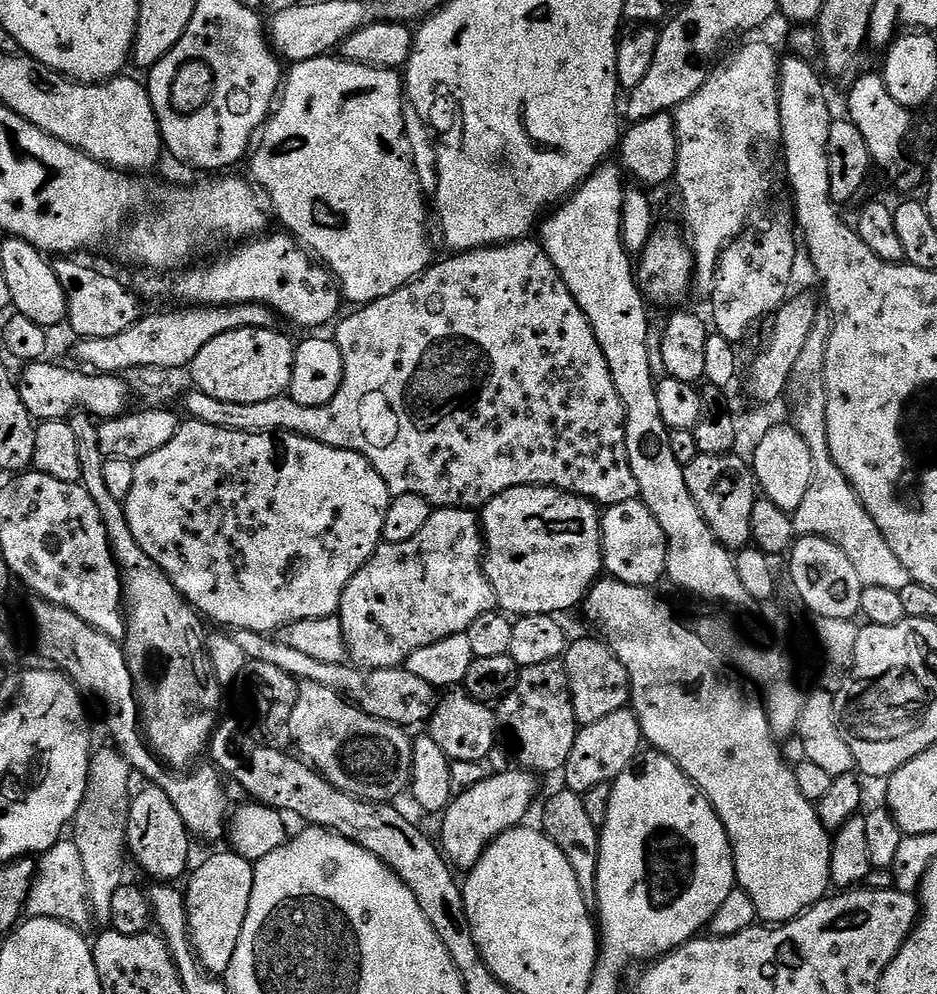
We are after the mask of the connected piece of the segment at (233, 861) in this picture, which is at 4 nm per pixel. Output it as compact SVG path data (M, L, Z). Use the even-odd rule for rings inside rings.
M225 850L202 861L194 872L195 868L187 877L188 888L183 889L188 915L188 938L192 941L192 951L201 968L209 976L220 978L227 973L234 958L234 950L238 950L238 938L250 910L250 894L254 890L254 864L231 850Z

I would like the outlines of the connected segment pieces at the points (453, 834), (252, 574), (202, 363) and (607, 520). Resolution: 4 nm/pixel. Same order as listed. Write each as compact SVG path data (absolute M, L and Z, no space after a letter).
M520 768L513 769L496 776L485 777L482 783L468 788L445 808L441 817L443 820L439 843L453 869L471 870L492 841L525 821L523 819L538 794L539 777Z
M188 418L181 423L178 434L174 434L174 438L162 446L162 450L154 450L154 454L137 462L134 487L122 503L126 522L130 522L134 538L138 538L138 546L146 550L148 557L168 575L170 582L205 621L213 620L216 626L224 630L241 628L251 632L276 634L287 624L310 618L321 620L339 613L346 586L382 543L382 522L386 522L390 493L378 470L374 470L367 458L356 452L331 448L322 442L314 442L310 438L289 432L235 432L218 426L206 426L206 422Z
M243 328L222 334L214 338L214 342L206 342L202 350L198 350L198 358L190 365L195 391L210 394L210 398L218 398L222 402L270 402L281 399L290 386L290 374L294 362L294 344L280 333L271 328Z
M638 498L630 502L609 504L603 509L600 522L600 545L604 551L604 572L611 579L630 587L651 588L666 576L666 534L658 526L658 518Z

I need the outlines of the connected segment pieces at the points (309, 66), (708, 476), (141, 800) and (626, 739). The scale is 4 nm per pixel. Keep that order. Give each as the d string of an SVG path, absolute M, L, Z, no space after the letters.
M332 54L319 56L301 64L292 64L287 69L286 79L282 84L282 95L279 97L274 111L269 115L262 129L262 135L250 156L253 176L251 179L259 185L262 192L262 187L264 187L265 193L263 192L263 195L270 201L270 208L275 219L276 216L280 219L280 224L284 227L281 229L291 236L297 244L307 248L313 257L336 277L336 283L340 285L343 299L347 303L349 300L350 303L356 304L352 306L363 306L373 304L375 300L381 300L394 294L394 290L406 286L411 280L417 280L427 268L432 267L434 263L432 240L428 237L430 204L429 201L428 204L424 201L424 188L420 185L416 164L412 161L411 154L408 153L408 136L404 133L406 93L401 73L391 68L371 68L343 58L335 60L336 58Z
M737 454L726 456L696 456L690 466L684 468L686 486L698 506L702 510L702 518L710 526L710 530L725 544L729 550L747 548L752 544L752 527L750 514L758 499L758 485L749 461Z
M144 786L140 793L138 791L131 797L128 806L127 823L127 845L126 852L129 857L136 859L136 864L148 876L153 876L156 882L176 882L180 875L183 877L189 871L188 868L188 840L190 833L188 827L182 822L178 810L174 810L174 802L155 786Z
M631 707L618 710L598 722L583 725L574 738L574 750L570 750L570 758L564 763L562 777L567 791L581 794L594 790L603 784L611 784L622 773L632 767L634 761L641 755L642 737L640 723Z

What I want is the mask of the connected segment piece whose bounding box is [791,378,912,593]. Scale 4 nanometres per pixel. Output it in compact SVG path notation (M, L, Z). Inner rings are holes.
M816 378L816 380L812 380L812 381L810 381L810 382L809 382L809 384L808 384L808 389L806 389L806 390L805 390L805 392L804 392L804 404L805 404L805 406L806 406L806 407L808 407L808 408L816 408L816 409L814 409L814 410L813 410L813 412L800 412L800 413L798 413L798 414L797 414L797 416L796 416L796 420L794 420L794 424L795 424L795 428L796 428L796 430L797 430L797 432L798 432L798 434L800 434L800 435L801 435L801 436L802 436L802 438L804 438L804 439L805 439L805 440L806 440L806 444L807 444L807 445L808 445L808 447L809 447L809 448L810 448L810 457L811 457L811 458L812 458L812 459L813 459L813 478L812 478L812 481L811 481L811 482L810 482L810 484L809 484L809 489L808 489L808 491L806 491L806 496L805 496L805 497L804 497L804 499L803 499L803 501L802 501L802 504L801 504L801 505L800 505L800 506L798 506L798 508L797 508L797 510L796 510L796 512L794 512L794 513L791 513L791 518L792 518L792 531L793 531L793 533L795 533L795 535L796 535L796 536L797 536L797 537L801 537L801 536L820 536L820 537L822 537L822 538L823 538L823 540L829 540L829 542L831 542L831 543L832 543L832 544L833 544L833 545L834 545L834 546L838 546L838 550L842 550L842 554L846 554L846 558L850 558L850 566L854 566L854 574L858 574L858 578L859 578L859 579L860 579L860 582L861 582L861 585L863 585L863 587L864 587L864 588L874 588L874 587L876 587L876 586L882 586L882 590L892 590L892 591L894 591L894 592L898 592L898 593L900 593L900 591L901 591L901 590L902 590L902 588L903 588L903 587L905 587L905 586L907 586L907 585L908 585L908 584L911 584L911 583L912 583L912 579L911 579L911 578L910 578L910 574L909 574L909 573L908 573L908 572L907 572L907 570L906 570L906 569L904 569L904 567L903 567L903 566L902 566L902 562L898 562L898 560L897 560L897 559L894 559L894 558L890 558L890 557L891 557L891 552L890 552L890 550L889 550L889 546L888 546L888 544L887 544L887 542L886 542L886 541L885 541L885 540L884 540L884 536L883 536L883 535L882 535L882 534L881 534L881 532L880 532L880 531L879 531L879 530L878 530L878 526L877 526L877 525L876 525L876 523L875 523L875 522L874 522L874 520L873 520L873 519L872 519L872 518L870 518L870 514L869 514L869 513L868 513L868 511L867 511L867 510L866 510L866 508L865 508L865 506L864 506L864 503L863 503L863 502L861 502L861 500L860 500L860 499L859 499L859 498L858 498L858 494L857 494L857 493L856 493L856 492L855 492L855 491L854 491L854 489L852 489L852 487L851 487L851 486L850 486L850 482L849 482L849 481L848 481L848 479L847 479L847 478L845 478L845 476L844 476L844 475L843 475L843 474L842 474L842 470L838 470L838 466L837 466L837 465L836 465L836 463L835 463L835 462L834 462L834 458L833 458L833 457L832 457L832 455L831 455L831 454L830 454L830 450L829 450L829 449L828 449L828 435L827 435L827 434L826 434L826 410L825 410L825 409L824 409L824 407L825 407L825 406L826 406L826 402L827 402L827 401L828 401L828 395L827 395L827 394L826 394L826 390L825 390L825 389L824 389L824 382L823 382L823 379L820 379L820 378ZM874 549L878 549L878 554L879 554L879 556L880 556L880 557L882 557L882 558L885 558L885 560L886 560L886 559L889 559L889 558L890 558L890 559L889 559L889 560L886 560L886 562L876 562L876 560L875 560L875 558L874 558L874 557L872 557L872 556L870 556L870 552L871 552L871 550L874 550Z

